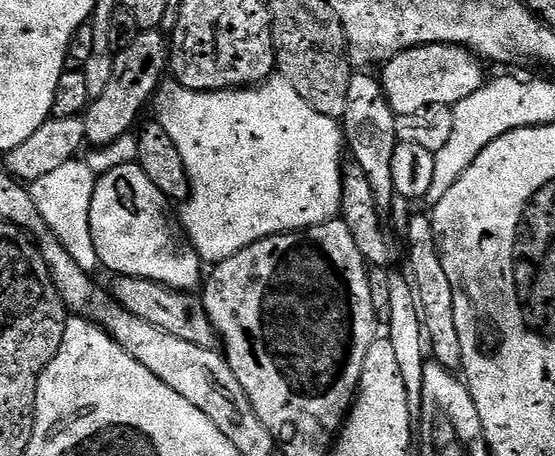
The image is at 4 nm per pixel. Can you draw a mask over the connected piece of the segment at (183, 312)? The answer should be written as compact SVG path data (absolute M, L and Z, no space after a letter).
M113 275L110 295L113 300L134 318L142 318L142 322L150 322L158 330L166 330L174 338L182 338L182 342L194 342L194 346L215 349L218 344L218 337L210 318L204 309L204 301L199 295L192 292L179 292L177 288L167 288L158 282L150 282L146 278L137 276Z

